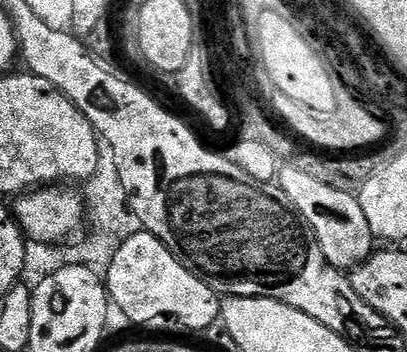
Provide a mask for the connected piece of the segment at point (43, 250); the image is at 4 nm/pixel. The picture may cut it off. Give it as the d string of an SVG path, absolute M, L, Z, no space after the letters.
M103 146L99 149L99 161L97 170L86 181L85 204L89 209L89 220L95 223L95 237L88 244L80 248L67 248L71 246L52 246L50 244L37 244L34 242L27 245L27 261L23 267L22 283L34 290L49 274L57 274L64 264L86 264L88 266L103 266L110 261L113 253L119 249L122 241L130 238L134 232L140 231L139 219L131 213L127 205L125 186L121 186L121 174L117 174L117 162L113 162L113 150Z

